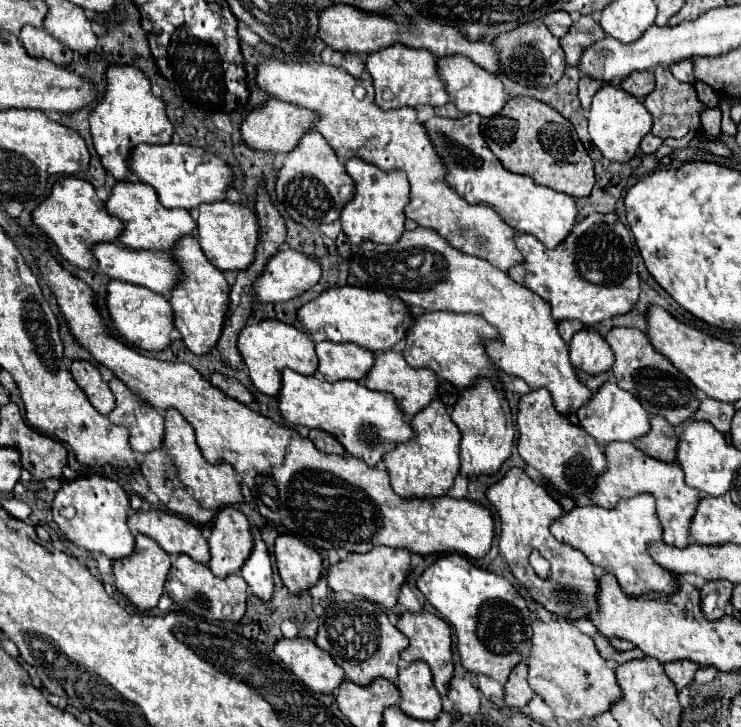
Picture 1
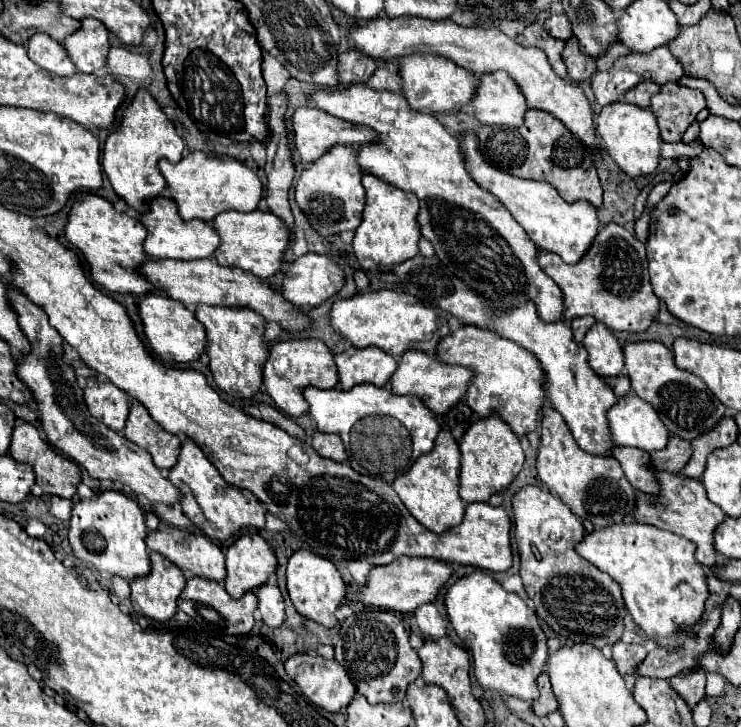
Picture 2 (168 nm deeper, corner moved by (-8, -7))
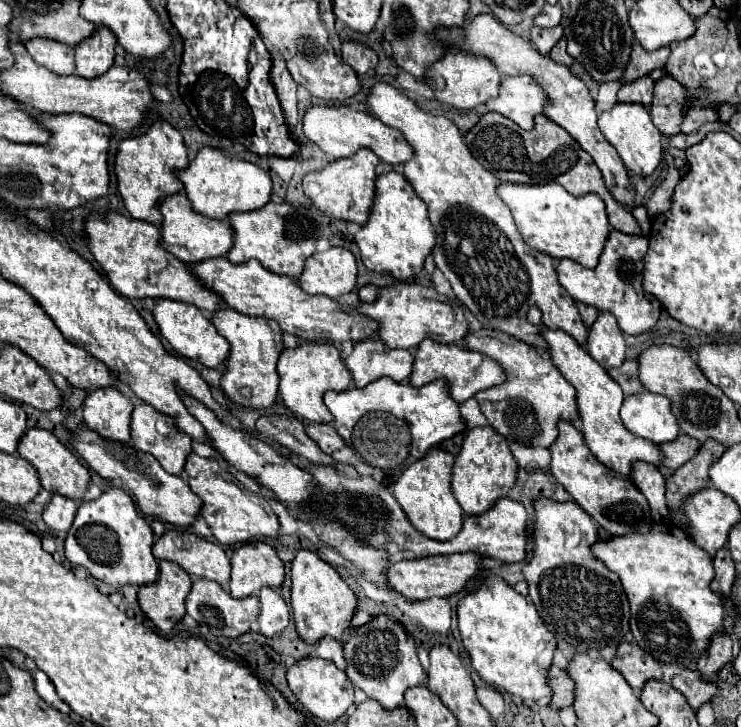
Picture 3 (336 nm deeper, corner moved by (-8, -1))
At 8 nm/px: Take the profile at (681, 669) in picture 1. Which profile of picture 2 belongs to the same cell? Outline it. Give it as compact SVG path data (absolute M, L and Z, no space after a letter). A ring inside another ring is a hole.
M692 669L680 675L674 675L670 679L670 685L684 697L688 707L692 709L700 699L704 699L704 683L706 683L706 671L704 669Z

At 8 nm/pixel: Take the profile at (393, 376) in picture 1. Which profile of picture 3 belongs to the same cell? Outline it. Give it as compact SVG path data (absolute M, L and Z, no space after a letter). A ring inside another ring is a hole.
M424 339L416 349L416 361L414 361L414 369L410 375L410 383L414 387L422 387L422 385L432 383L440 377L450 381L450 393L458 403L464 403L466 399L474 397L478 391L496 387L506 381L504 369L488 355L478 353L478 351L470 351L466 347L458 347L454 343L446 345L446 343L438 343L432 339Z

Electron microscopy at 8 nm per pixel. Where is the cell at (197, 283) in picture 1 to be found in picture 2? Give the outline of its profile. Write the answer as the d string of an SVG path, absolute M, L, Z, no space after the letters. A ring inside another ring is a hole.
M198 305L194 315L206 327L206 355L210 357L210 371L216 385L226 393L236 387L244 397L252 397L262 385L262 367L268 357L268 347L262 339L264 317L248 307L214 305Z

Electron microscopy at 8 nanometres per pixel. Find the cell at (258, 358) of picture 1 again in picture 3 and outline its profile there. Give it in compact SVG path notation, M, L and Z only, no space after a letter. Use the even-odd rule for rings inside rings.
M304 343L296 349L286 349L278 359L280 395L288 409L314 423L332 423L332 413L324 405L322 397L326 391L346 391L352 383L352 375L344 365L340 351L330 343Z

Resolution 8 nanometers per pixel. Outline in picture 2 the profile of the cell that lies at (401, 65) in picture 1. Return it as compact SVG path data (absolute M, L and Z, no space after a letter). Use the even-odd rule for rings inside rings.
M406 55L398 59L398 75L402 79L402 95L412 111L458 111L470 103L476 93L476 75L454 65L450 59L432 55Z

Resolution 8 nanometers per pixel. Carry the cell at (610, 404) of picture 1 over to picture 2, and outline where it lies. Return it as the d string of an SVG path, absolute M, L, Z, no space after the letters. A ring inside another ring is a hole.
M628 393L608 409L610 439L618 447L636 447L642 451L664 449L668 443L668 429L660 421L650 403L636 393Z

